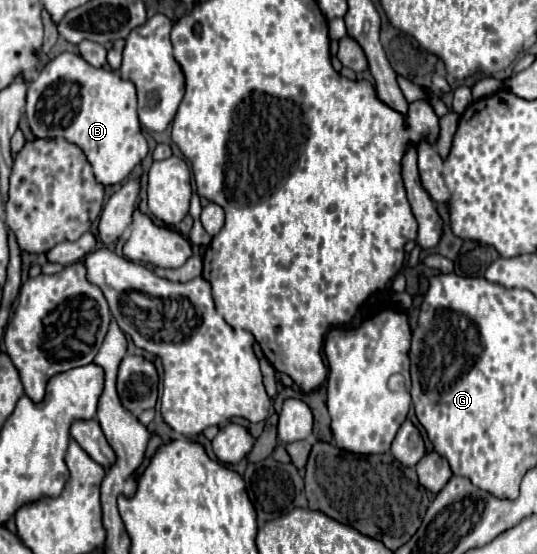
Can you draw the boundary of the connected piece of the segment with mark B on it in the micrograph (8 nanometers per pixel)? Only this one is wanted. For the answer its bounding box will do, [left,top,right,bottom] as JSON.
[25,53,147,187]

